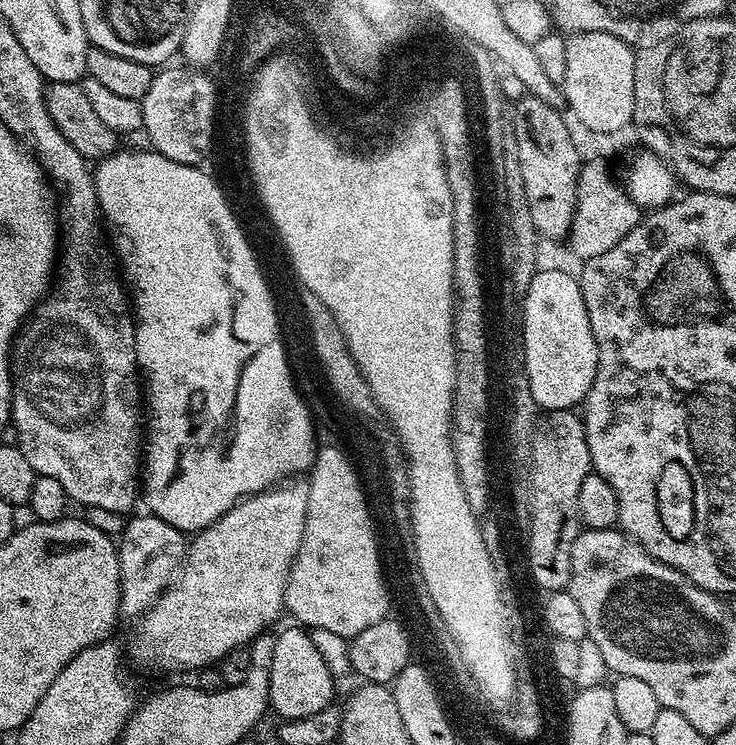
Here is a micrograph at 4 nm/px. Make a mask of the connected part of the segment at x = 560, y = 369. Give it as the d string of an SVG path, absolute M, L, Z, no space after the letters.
M558 268L535 271L523 300L521 332L524 370L535 405L546 412L579 405L597 373L597 343L573 273Z

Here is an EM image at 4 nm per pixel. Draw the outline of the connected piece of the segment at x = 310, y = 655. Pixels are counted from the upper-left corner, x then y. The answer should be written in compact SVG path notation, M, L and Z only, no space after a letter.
M291 627L275 633L274 662L270 662L268 702L271 711L276 711L281 721L306 718L318 714L318 710L326 710L326 706L333 703L332 691L337 684L326 662L322 662L322 654L318 654L314 647L311 635L303 627Z

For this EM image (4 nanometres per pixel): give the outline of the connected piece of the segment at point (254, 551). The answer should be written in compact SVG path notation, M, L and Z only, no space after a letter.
M292 478L275 488L246 497L210 526L195 533L174 582L169 583L162 595L135 621L136 629L132 632L128 648L126 644L126 652L136 659L137 666L149 668L152 672L192 674L199 669L219 665L230 650L251 645L257 636L269 631L280 612L282 616L285 611L286 582L302 542L307 501L307 483L303 479Z

